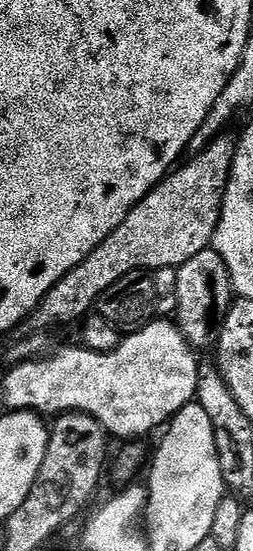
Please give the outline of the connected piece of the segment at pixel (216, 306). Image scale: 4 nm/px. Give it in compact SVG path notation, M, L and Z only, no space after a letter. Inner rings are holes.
M209 247L188 258L188 262L184 262L177 270L174 295L177 326L191 348L201 350L209 344L211 347L216 340L216 329L221 325L235 295L234 287L230 285L228 266L224 266L224 258L220 258L213 247Z

